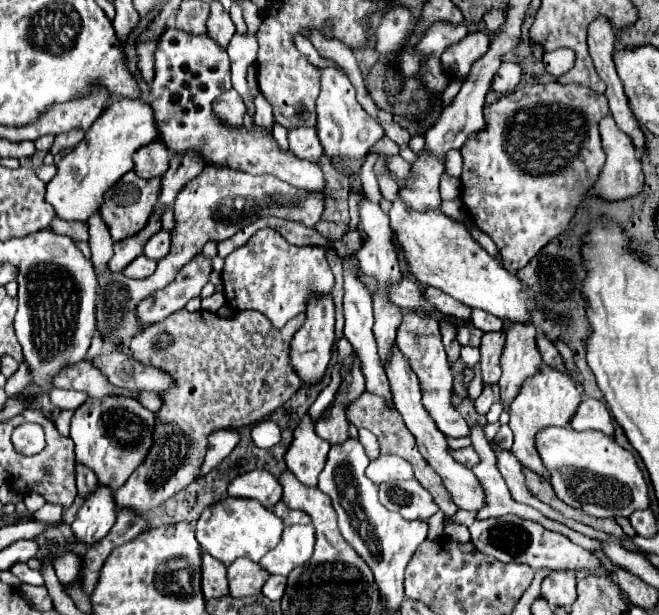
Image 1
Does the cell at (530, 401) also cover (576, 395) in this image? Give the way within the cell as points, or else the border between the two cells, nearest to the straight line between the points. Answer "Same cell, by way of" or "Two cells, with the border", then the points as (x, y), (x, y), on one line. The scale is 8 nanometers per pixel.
Same cell, by way of (547, 406)

